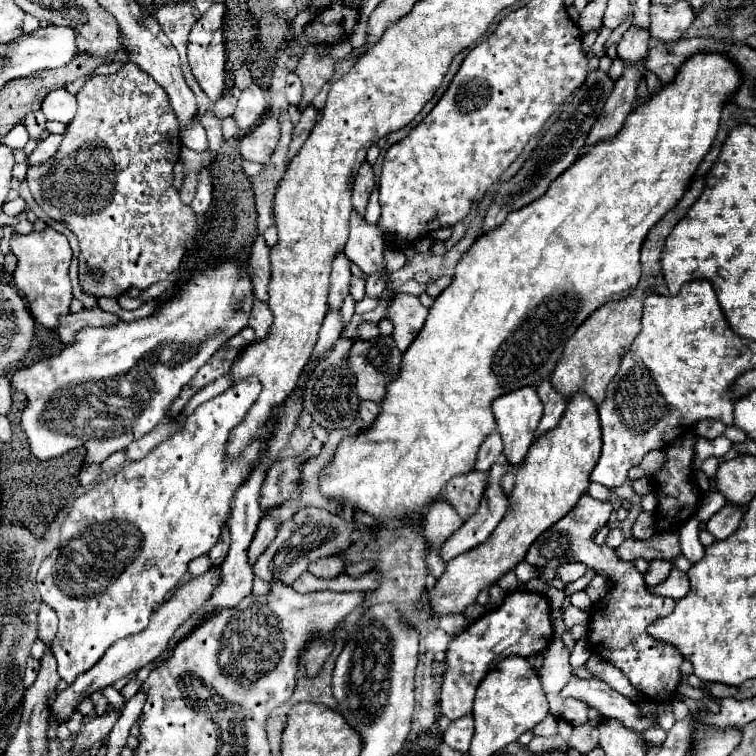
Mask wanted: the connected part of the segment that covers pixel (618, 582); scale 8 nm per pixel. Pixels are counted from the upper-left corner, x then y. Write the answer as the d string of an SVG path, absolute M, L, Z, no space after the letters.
M582 495L576 507L546 529L528 549L526 561L538 569L552 567L558 569L562 563L582 561L596 573L604 575L610 581L610 591L594 605L594 611L600 615L592 615L588 625L588 643L594 653L598 653L604 661L622 669L630 683L638 689L640 695L650 697L654 703L664 703L676 697L678 681L680 681L680 665L682 655L670 643L658 643L654 637L646 633L648 623L656 617L670 615L674 611L676 601L670 597L654 595L648 591L642 573L634 567L632 561L622 561L616 557L616 551L604 545L596 545L594 535L608 523L610 513L614 511L612 503L598 501L590 495Z

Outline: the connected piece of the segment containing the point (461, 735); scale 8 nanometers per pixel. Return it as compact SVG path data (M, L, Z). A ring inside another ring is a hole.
M464 715L456 721L450 723L450 727L446 729L446 733L442 735L444 743L448 743L452 749L466 753L470 747L470 741L474 737L474 719L472 715Z

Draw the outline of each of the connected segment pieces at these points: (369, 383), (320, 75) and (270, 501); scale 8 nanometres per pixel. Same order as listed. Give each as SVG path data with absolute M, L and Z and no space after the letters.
M392 337L356 339L350 347L348 365L356 375L356 393L360 399L380 401L384 397L384 387L398 373L402 353L394 345Z
M310 43L310 45L306 45L306 49L302 53L302 59L298 61L294 73L300 77L302 87L304 87L302 101L298 105L298 111L302 113L310 105L314 95L320 93L322 85L334 75L334 59L332 57L320 59L314 51L314 45Z
M280 459L276 461L268 473L262 487L260 505L266 513L272 507L282 505L284 501L298 497L300 493L300 459Z

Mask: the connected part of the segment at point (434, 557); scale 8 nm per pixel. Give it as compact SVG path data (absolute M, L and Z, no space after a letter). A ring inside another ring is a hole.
M442 499L434 501L424 515L424 541L428 547L426 553L426 569L432 577L440 577L446 563L440 557L440 545L444 545L456 529L462 527L462 519L458 513Z

